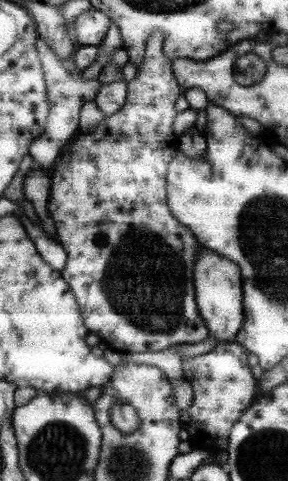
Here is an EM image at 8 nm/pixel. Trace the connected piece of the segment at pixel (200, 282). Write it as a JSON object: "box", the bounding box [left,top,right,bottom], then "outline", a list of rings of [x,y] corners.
{"box":[194,247,246,345],"outline":[[[202,247],[194,270],[197,304],[211,337],[225,345],[233,345],[246,322],[244,306],[244,280],[240,266],[229,258],[220,257],[209,248]]]}

